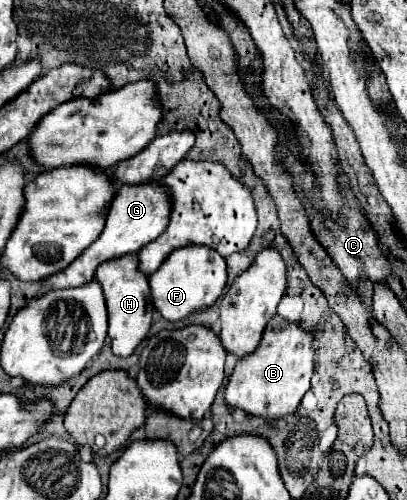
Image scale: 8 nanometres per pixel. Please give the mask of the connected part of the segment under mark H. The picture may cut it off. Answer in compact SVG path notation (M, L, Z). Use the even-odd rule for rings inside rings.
M124 255L120 259L112 259L102 263L96 269L96 281L100 283L108 307L108 337L110 347L116 357L130 357L134 349L146 339L152 323L152 307L150 307L150 287L144 275L136 271L136 255Z

